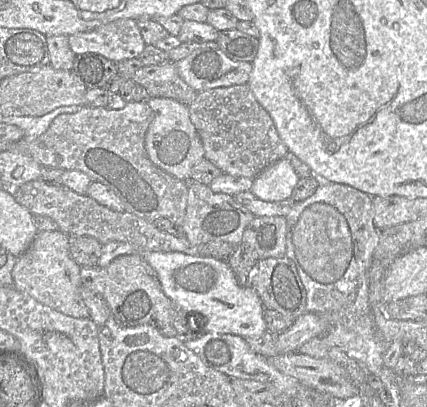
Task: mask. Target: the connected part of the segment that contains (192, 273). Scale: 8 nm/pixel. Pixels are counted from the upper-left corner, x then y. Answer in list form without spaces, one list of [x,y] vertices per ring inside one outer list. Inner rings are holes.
[[[111,241],[102,244],[98,267],[108,266],[116,257],[141,254],[157,273],[161,287],[175,306],[196,314],[204,333],[226,333],[241,337],[255,337],[267,331],[263,318],[263,303],[250,286],[239,285],[228,262],[212,257],[188,255],[181,252],[141,252],[127,242]]]

